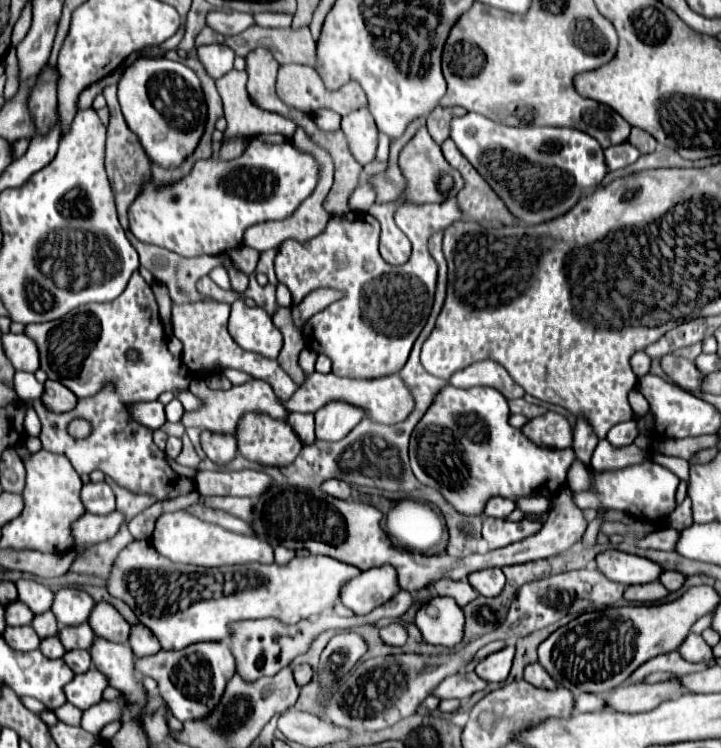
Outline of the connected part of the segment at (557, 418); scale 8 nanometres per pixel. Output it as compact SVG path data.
M548 411L536 419L530 419L522 427L522 433L540 447L554 447L554 445L558 449L572 447L572 427L566 417L554 411Z

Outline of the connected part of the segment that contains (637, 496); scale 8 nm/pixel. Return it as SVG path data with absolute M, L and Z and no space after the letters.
M646 461L640 465L612 471L610 473L610 509L626 511L628 515L642 519L642 521L654 521L660 517L668 517L676 507L674 495L676 495L678 481L680 479L672 471L668 471L666 467L654 461Z

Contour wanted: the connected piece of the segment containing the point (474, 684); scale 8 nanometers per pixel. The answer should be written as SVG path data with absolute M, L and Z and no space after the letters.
M456 673L446 677L438 687L434 687L430 695L438 699L464 699L476 691L482 691L484 687L486 681L482 681L476 673Z

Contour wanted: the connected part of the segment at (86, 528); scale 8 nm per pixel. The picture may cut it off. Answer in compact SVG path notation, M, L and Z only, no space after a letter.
M114 511L110 515L92 515L86 513L82 515L82 519L78 519L74 523L74 539L76 545L74 549L88 549L100 541L106 541L110 537L114 537L120 529L120 525L126 523L126 515L122 515L120 511Z

